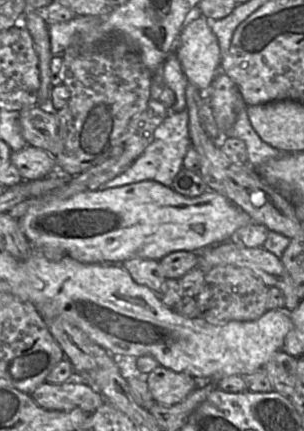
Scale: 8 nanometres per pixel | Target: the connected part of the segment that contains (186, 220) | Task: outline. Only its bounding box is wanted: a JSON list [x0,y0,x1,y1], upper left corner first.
[18,180,253,264]

